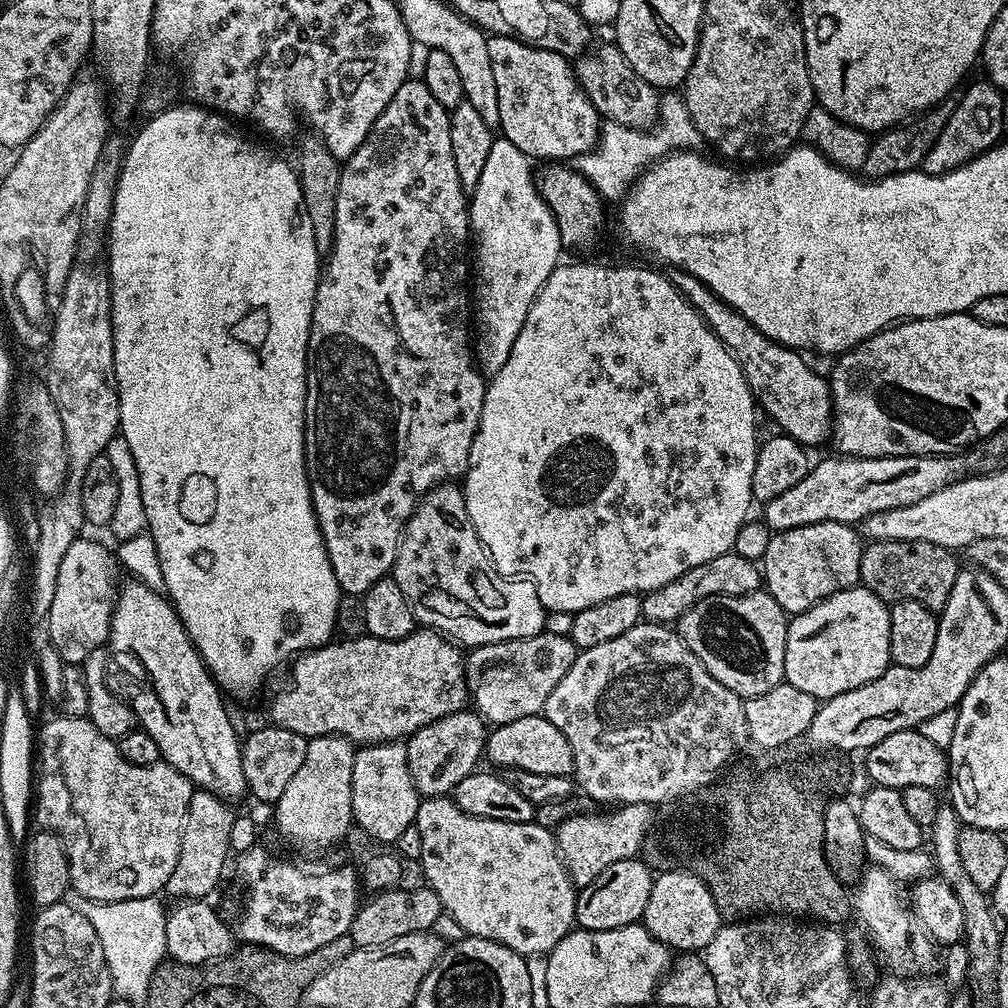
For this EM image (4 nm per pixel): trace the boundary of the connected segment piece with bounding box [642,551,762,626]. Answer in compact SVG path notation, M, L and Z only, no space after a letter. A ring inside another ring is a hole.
M730 551L718 554L718 558L710 558L710 562L702 562L702 566L694 566L694 570L674 578L674 582L668 582L658 590L643 593L642 617L649 624L672 626L679 621L683 612L690 610L690 606L694 606L700 600L711 596L745 596L761 591L761 588L761 565L736 551Z

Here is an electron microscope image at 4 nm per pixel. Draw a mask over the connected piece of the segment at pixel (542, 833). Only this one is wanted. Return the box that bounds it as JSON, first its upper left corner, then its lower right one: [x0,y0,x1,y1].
[414,795,578,958]

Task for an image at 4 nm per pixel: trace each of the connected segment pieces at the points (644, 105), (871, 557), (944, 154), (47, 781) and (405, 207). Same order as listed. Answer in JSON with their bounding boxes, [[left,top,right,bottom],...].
[[574,43,661,129],[860,540,958,614],[922,78,1006,176],[34,714,194,902],[304,78,486,597]]

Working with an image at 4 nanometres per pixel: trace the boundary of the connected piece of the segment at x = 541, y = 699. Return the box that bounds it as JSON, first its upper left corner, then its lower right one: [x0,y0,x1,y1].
[466,631,577,726]

